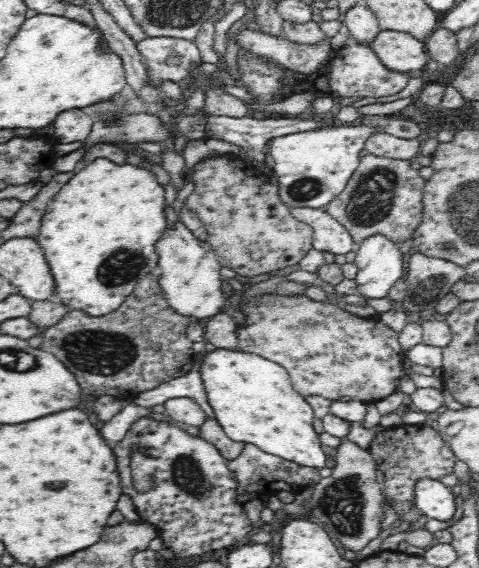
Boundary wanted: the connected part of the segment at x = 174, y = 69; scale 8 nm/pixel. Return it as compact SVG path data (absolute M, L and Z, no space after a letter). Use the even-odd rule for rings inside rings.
M148 37L137 43L137 50L141 53L146 65L146 75L152 85L159 86L170 80L174 83L180 82L190 74L192 64L201 64L200 52L194 42L172 37Z

